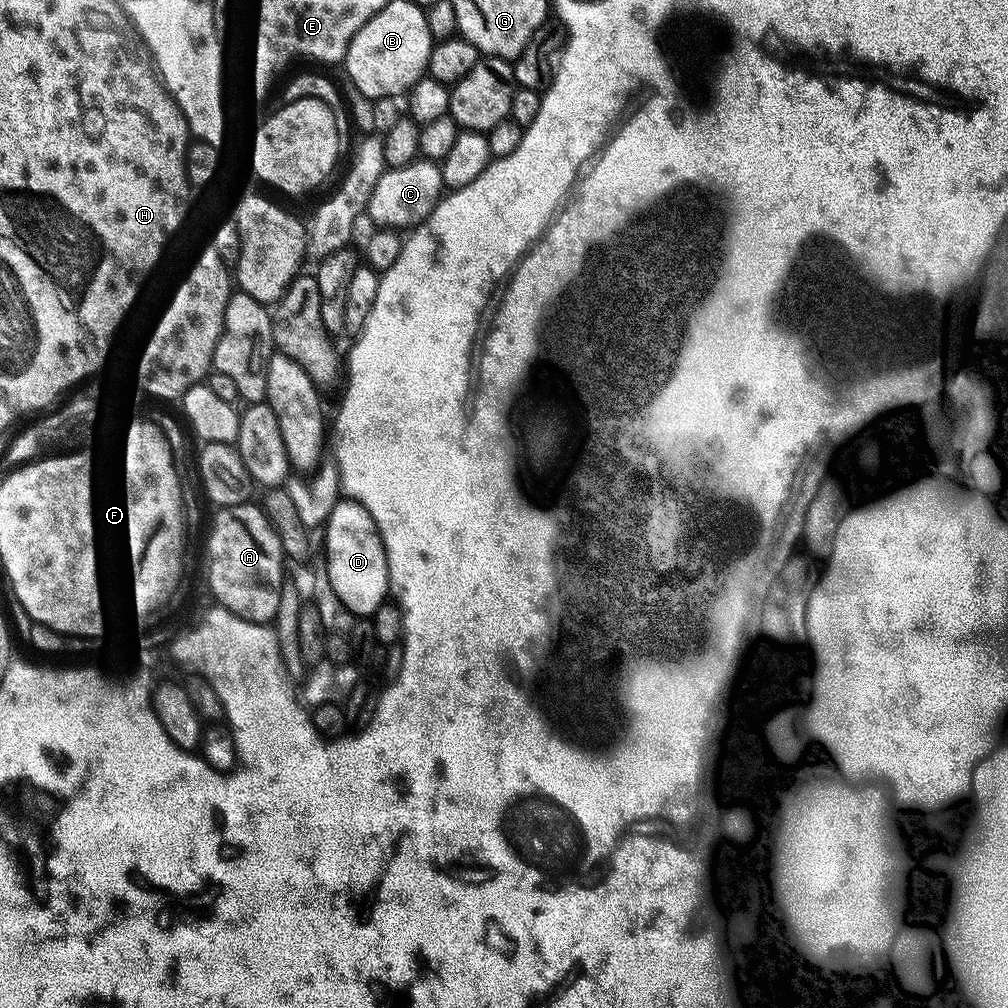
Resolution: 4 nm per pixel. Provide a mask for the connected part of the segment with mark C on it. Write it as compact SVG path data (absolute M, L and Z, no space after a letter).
M418 158L411 164L393 167L380 182L373 192L372 197L366 205L366 216L373 220L377 229L403 230L402 228L415 229L423 225L441 203L442 197L446 192L446 181L439 163L425 158Z

